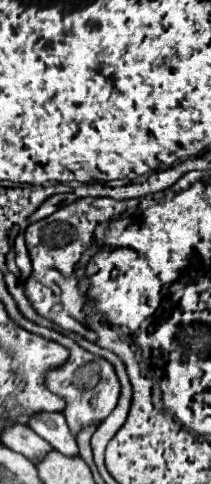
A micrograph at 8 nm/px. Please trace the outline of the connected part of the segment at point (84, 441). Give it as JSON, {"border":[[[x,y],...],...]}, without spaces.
{"border":[[[96,426],[84,428],[84,430],[78,434],[78,438],[76,438],[78,448],[80,448],[80,456],[82,456],[82,458],[84,458],[84,456],[92,456],[92,450],[90,450],[90,436],[94,434],[94,430],[96,430]]]}

